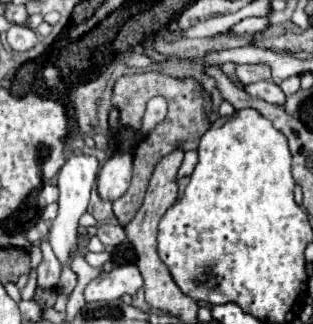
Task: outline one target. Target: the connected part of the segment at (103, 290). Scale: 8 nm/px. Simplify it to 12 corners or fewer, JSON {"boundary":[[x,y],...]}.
{"boundary":[[119,264],[85,288],[85,300],[117,300],[143,286],[135,264]]}

